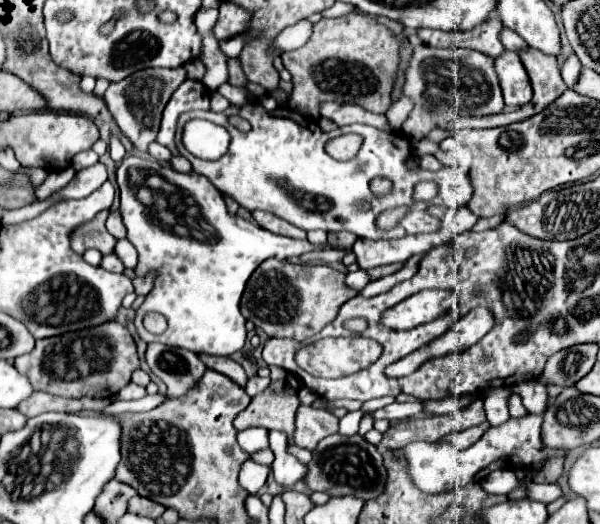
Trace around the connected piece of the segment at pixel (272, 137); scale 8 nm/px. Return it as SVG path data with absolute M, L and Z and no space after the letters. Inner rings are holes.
M248 104L248 106L230 106L226 112L220 112L220 114L214 114L212 110L186 112L178 120L176 146L180 154L190 160L196 174L206 176L220 192L232 196L242 208L250 212L252 210L272 212L306 232L308 230L324 230L324 232L346 230L356 234L358 238L370 238L370 240L404 238L408 234L418 234L418 232L436 232L440 228L440 220L426 212L430 204L444 204L448 208L464 208L474 196L472 178L468 172L462 172L460 168L442 168L438 172L408 168L406 162L412 156L412 144L402 132L386 132L366 124L350 124L344 128L336 128L332 132L322 132L314 120L304 118L294 110L288 112L286 108L276 108L272 112L266 112L260 104L254 104L254 106ZM236 112L246 112L246 120L252 124L252 130L248 134L240 132L228 122L228 118L234 116ZM194 118L222 124L230 132L232 136L230 148L220 160L214 160L214 162L200 160L194 154L190 154L184 148L184 144L178 140L180 134L184 132L184 124ZM348 132L360 134L364 138L364 144L360 152L356 154L356 158L348 162L338 162L326 154L324 144L330 138L336 138ZM376 176L386 176L394 182L392 194L384 198L376 198L370 192L368 182ZM422 180L434 180L438 184L438 196L430 202L412 202L414 184ZM364 204L368 204L370 208L364 210L362 208ZM402 204L412 206L406 220L402 220L390 232L380 232L374 226L376 216L382 210L402 206Z

